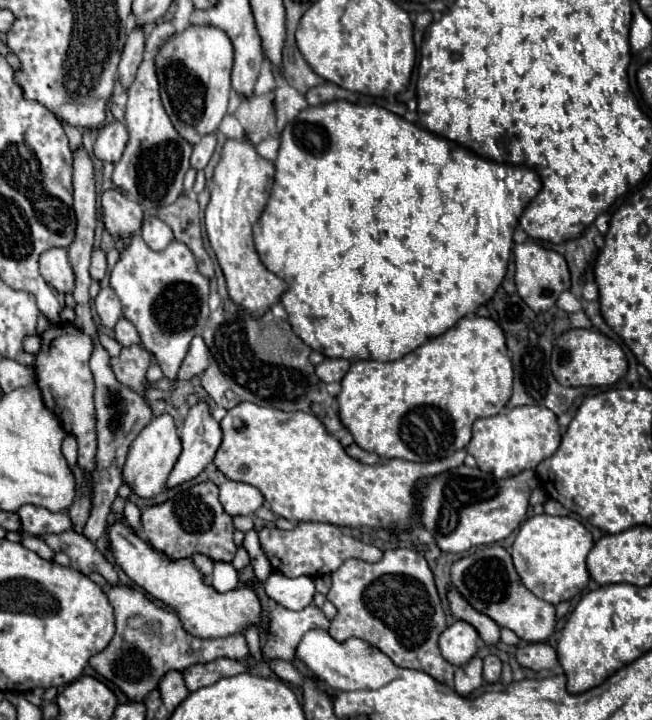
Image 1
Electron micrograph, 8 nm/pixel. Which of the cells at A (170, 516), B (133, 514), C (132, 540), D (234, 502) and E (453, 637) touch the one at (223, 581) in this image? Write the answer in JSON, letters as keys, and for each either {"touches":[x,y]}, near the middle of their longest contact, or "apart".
{"A":{"touches":[222,561]},"B":"apart","C":{"touches":[229,590]},"D":"apart","E":"apart"}

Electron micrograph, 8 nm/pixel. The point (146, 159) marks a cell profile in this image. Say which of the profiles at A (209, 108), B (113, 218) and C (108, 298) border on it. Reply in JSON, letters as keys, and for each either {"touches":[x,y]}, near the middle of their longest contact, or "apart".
{"A":{"touches":[164,107]},"B":{"touches":[131,199]},"C":"apart"}

